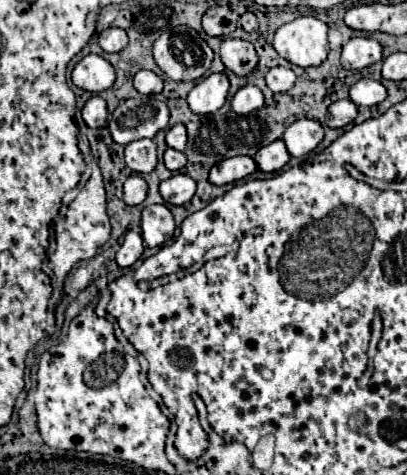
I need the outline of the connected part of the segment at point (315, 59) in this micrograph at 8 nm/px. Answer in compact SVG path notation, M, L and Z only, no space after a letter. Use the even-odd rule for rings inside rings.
M298 17L282 25L274 35L280 57L298 67L320 65L328 55L328 25L316 17Z

